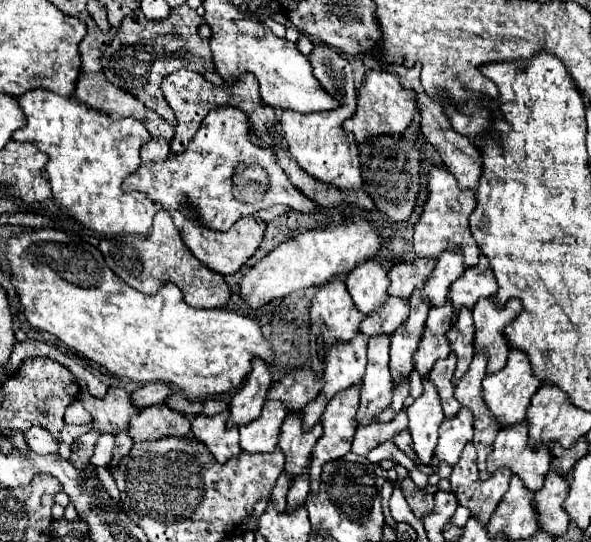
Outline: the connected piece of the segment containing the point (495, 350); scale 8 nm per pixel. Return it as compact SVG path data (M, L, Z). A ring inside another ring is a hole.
M494 297L478 299L474 305L474 327L476 327L476 337L474 337L474 347L476 349L488 349L490 361L488 361L488 373L500 371L506 363L510 345L504 335L504 327L518 317L522 311L522 301L520 299L510 299L506 301L504 307L496 305Z

